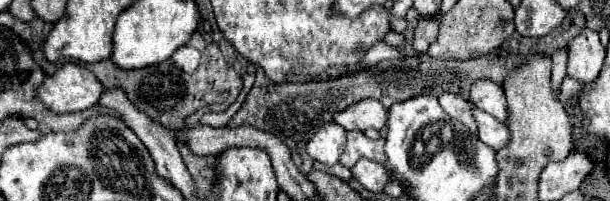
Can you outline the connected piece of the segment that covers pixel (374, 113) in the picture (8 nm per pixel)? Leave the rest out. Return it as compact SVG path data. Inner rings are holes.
M362 99L360 103L348 107L334 115L334 121L342 125L346 131L366 131L366 129L384 129L388 121L388 109L376 99Z

